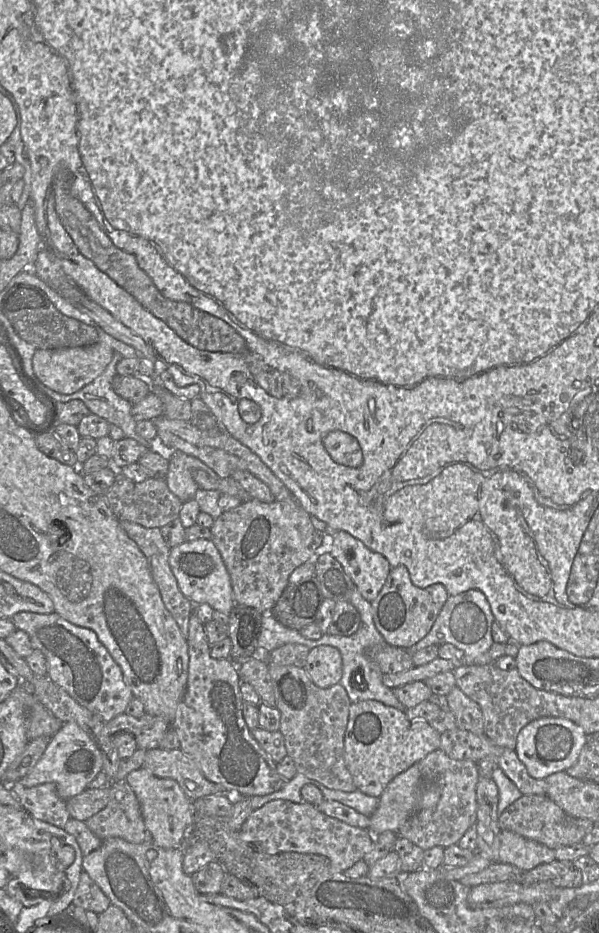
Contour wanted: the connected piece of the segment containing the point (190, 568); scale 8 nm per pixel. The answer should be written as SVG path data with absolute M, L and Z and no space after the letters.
M211 539L185 541L171 548L169 565L180 591L194 606L209 604L214 610L229 615L235 605L232 584L222 557Z

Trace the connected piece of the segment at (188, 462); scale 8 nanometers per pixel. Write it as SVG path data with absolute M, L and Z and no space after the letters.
M167 451L169 453L169 470L166 483L169 490L182 503L194 499L198 485L192 478L192 471L201 469L209 476L218 476L212 469L207 468L198 458L181 451Z

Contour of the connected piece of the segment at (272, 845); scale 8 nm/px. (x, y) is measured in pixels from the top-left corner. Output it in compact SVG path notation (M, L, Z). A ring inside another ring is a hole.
M274 800L254 810L241 826L241 838L266 854L299 852L330 859L334 872L344 872L372 850L375 836L369 829L348 825L322 813L309 802Z

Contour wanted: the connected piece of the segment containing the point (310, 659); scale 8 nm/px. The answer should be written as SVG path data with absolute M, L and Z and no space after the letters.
M330 645L316 646L310 649L303 669L319 688L336 685L343 674L340 651Z

